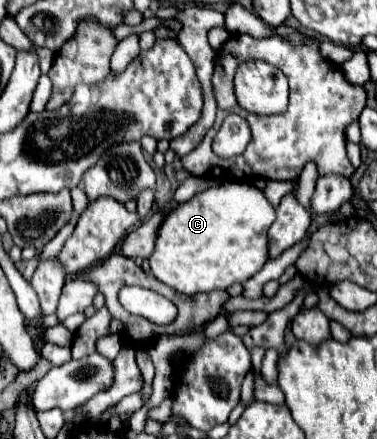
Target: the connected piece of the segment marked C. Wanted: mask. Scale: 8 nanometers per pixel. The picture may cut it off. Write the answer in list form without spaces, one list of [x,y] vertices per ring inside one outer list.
[[[224,182],[208,188],[168,212],[158,230],[156,250],[150,256],[152,274],[188,296],[246,282],[268,262],[266,230],[274,216],[276,208],[254,184]]]

